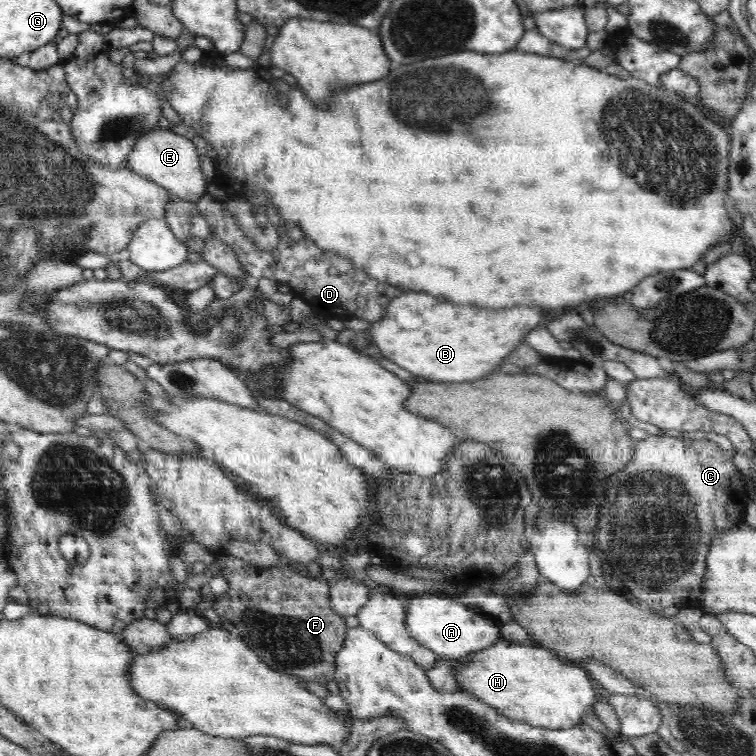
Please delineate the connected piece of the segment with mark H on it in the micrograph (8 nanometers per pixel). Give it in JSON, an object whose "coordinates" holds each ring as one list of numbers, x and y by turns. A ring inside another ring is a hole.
{"coordinates":[[500,638,500,642,472,653,467,661,460,661,454,671,458,688,474,693,513,721,525,721,537,727,575,727,581,723,582,716,600,702,600,696,592,686,593,680,588,678,583,665,564,662,558,653,554,654,543,645,528,646,504,642,504,638]]}

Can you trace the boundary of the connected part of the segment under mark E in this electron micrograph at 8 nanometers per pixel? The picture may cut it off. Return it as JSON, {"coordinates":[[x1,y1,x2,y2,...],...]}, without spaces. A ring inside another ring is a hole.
{"coordinates":[[156,128,143,134,125,165,130,166,140,176,156,181,156,184,164,187,171,196,196,203,201,196,207,194,206,178,200,168,200,156,194,142,170,130]]}

